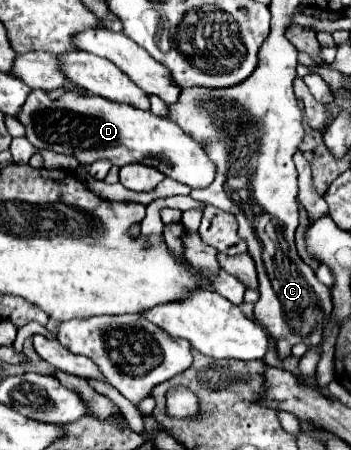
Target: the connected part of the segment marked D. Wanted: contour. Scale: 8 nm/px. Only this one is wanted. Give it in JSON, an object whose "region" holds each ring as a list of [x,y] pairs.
{"region":[[[33,89],[17,119],[23,123],[25,137],[31,145],[75,155],[79,163],[93,163],[97,159],[109,159],[117,167],[143,163],[193,189],[207,187],[215,179],[215,165],[203,147],[185,135],[177,123],[157,117],[151,111],[129,107],[127,103],[113,103],[97,95],[79,95],[73,91],[51,99],[47,91]]]}

